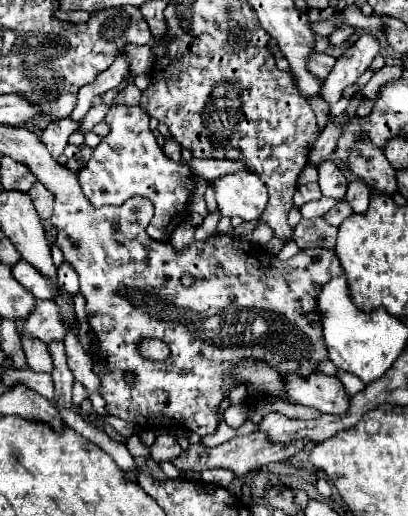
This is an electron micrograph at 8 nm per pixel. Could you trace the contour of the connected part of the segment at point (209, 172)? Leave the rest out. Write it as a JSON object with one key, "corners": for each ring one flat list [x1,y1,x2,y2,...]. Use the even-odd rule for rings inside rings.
{"corners":[[192,158,188,162,188,166,200,178,204,178,208,182,212,182,214,178,222,178,222,176,228,176,228,174,236,174,240,170,248,170,250,172,250,168,244,162,240,162,240,160,234,160,232,162,232,160,196,160,196,158]]}

